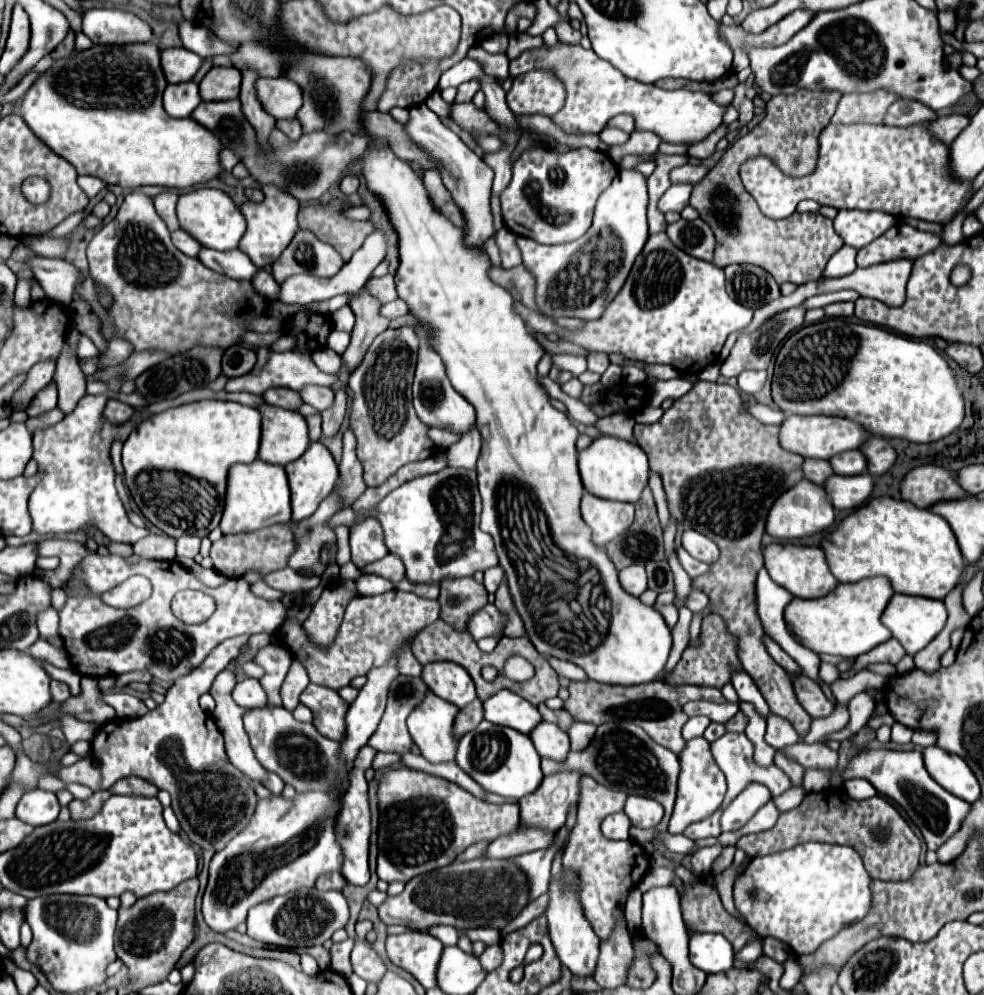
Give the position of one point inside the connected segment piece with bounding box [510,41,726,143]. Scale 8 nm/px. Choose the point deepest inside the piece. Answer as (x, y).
(595, 91)

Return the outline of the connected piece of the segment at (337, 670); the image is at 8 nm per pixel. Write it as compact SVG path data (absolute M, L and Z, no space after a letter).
M392 589L382 595L374 597L362 597L356 595L346 605L344 621L338 629L336 639L328 647L316 645L302 623L298 623L294 617L288 617L282 627L276 631L276 639L280 639L280 645L284 645L288 651L292 651L294 659L298 659L306 671L312 683L330 687L330 689L342 689L350 685L350 681L358 675L368 675L372 667L382 667L390 659L396 659L396 667L402 671L402 675L420 675L422 665L418 665L418 659L414 657L410 645L418 631L426 629L440 617L440 603L438 599L424 599L416 593L406 593Z

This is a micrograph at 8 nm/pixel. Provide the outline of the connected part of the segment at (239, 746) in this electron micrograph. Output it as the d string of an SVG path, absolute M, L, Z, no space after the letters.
M222 671L222 673L216 677L216 681L214 681L212 689L210 689L212 697L216 699L214 719L216 719L216 725L220 727L222 735L224 735L224 739L226 739L226 753L228 753L228 759L230 759L230 763L236 765L238 769L246 769L246 775L248 775L250 779L254 779L254 781L260 781L268 791L272 791L272 793L282 793L284 781L282 781L276 773L266 771L266 769L258 763L258 759L256 759L256 755L254 755L254 751L252 751L252 747L250 747L250 743L248 743L248 735L246 735L244 727L242 727L242 717L244 717L244 713L246 713L248 709L244 709L244 707L240 707L240 705L234 703L232 695L230 695L230 689L232 689L234 685L236 685L234 673Z

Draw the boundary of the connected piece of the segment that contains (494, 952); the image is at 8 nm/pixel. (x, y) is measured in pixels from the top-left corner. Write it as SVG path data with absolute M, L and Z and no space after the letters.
M500 945L486 947L486 951L480 955L480 961L484 963L486 971L492 971L492 969L496 969L496 967L502 963L502 949L500 949Z

